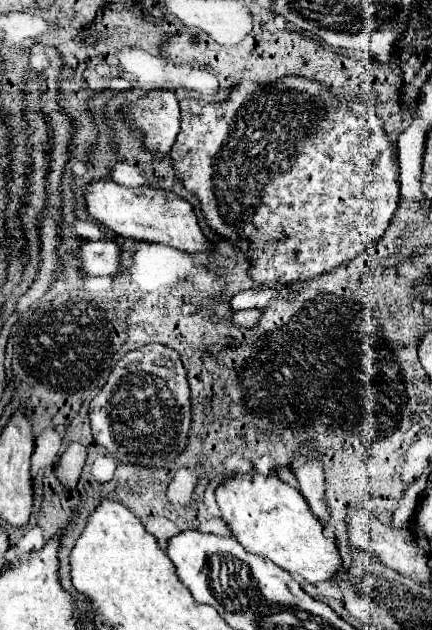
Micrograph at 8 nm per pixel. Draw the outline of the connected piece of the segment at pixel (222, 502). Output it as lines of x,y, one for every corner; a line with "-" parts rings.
258,470
236,472
214,490
220,518
226,522
232,536
246,548
246,552
270,558
290,574
306,582
332,580
340,568
340,556
334,536
324,536
322,522
314,518
302,494
286,484
276,472
264,476

